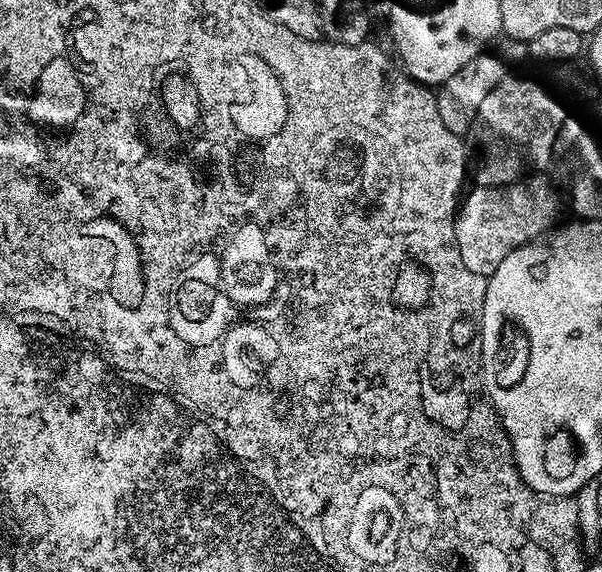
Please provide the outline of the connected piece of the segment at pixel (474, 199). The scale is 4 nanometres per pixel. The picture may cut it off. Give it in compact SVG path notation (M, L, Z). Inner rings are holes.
M523 176L517 182L505 186L479 186L461 199L454 219L456 244L460 248L460 260L468 272L488 276L500 268L504 256L516 248L537 242L559 225L558 213L562 202L558 190L542 176Z

